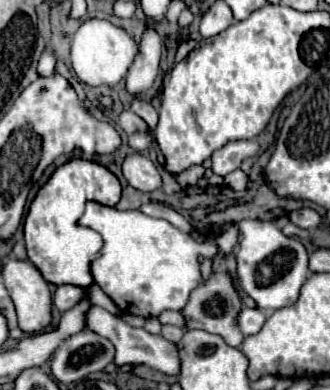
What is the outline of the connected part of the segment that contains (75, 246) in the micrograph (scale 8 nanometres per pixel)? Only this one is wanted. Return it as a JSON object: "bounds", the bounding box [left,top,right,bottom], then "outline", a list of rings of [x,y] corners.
{"bounds":[23,160,121,288],"outline":[[[69,160],[53,172],[47,184],[37,192],[23,228],[27,256],[47,282],[55,286],[71,284],[79,288],[89,288],[93,284],[91,262],[99,258],[103,238],[95,230],[79,226],[79,218],[83,214],[85,202],[93,200],[105,206],[117,206],[119,198],[121,184],[117,176],[95,162]]]}

